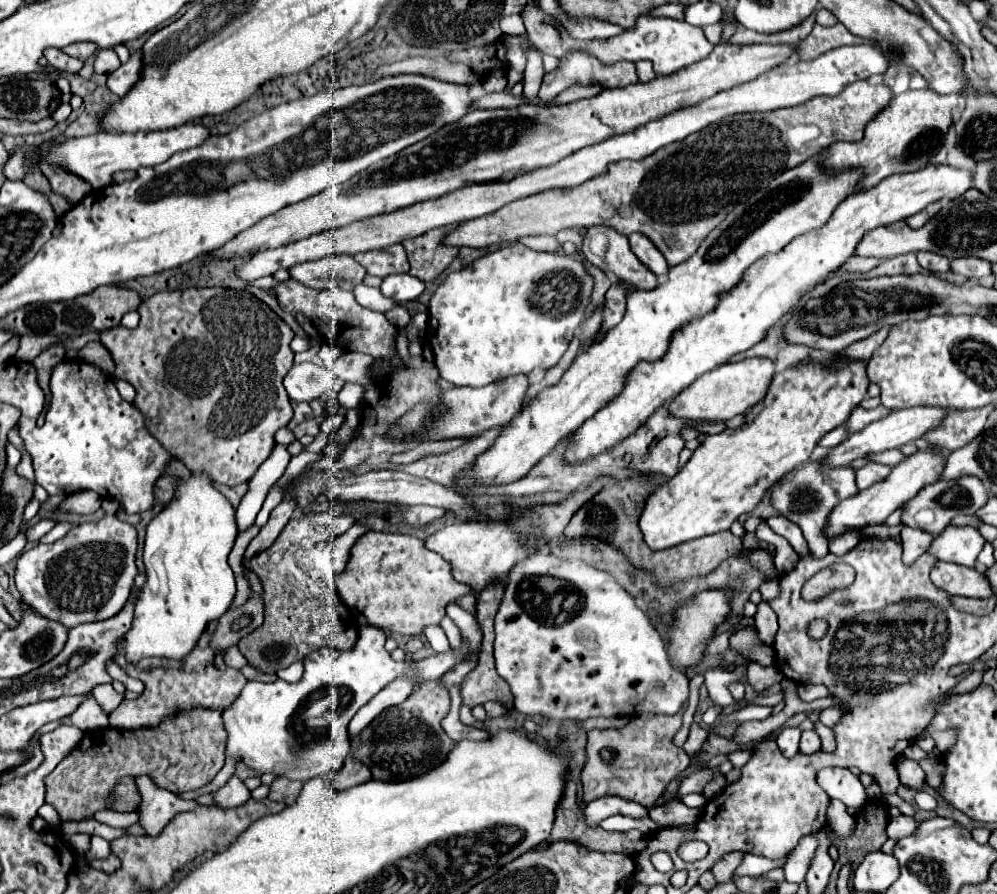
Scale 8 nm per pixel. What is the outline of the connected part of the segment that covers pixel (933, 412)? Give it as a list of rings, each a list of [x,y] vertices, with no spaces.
[[[927,406],[895,410],[895,412],[891,412],[887,418],[881,418],[881,420],[869,424],[867,428],[855,432],[855,434],[849,434],[847,440],[843,440],[839,446],[835,446],[835,448],[833,448],[829,454],[825,454],[819,462],[825,464],[825,466],[831,466],[831,468],[843,468],[843,466],[851,466],[853,460],[867,458],[867,454],[877,454],[877,452],[883,452],[883,450],[901,448],[903,444],[913,442],[913,440],[921,438],[927,430],[935,428],[935,426],[941,422],[941,418],[943,418],[945,414],[947,414],[947,412],[943,412],[943,408],[927,408]]]

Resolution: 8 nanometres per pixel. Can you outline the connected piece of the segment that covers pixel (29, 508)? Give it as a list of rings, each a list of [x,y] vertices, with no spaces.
[[[33,497],[31,499],[31,501],[25,507],[25,510],[24,510],[24,513],[23,513],[22,524],[20,526],[20,532],[24,531],[26,523],[29,520],[31,520],[37,514],[39,508],[40,508],[39,501]]]

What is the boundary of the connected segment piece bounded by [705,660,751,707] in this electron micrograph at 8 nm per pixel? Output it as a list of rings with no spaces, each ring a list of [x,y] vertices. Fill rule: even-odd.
[[[747,660],[745,664],[737,666],[733,672],[725,672],[721,668],[715,670],[707,670],[705,672],[705,686],[709,690],[709,698],[723,707],[735,704],[733,696],[729,694],[729,686],[735,682],[741,682],[745,678],[747,672],[747,664],[751,664],[751,660]]]

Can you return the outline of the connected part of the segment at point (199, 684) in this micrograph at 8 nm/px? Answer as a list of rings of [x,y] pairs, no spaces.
[[[247,572],[247,578],[251,582],[251,596],[247,600],[245,606],[237,608],[237,610],[229,610],[223,614],[223,618],[219,618],[219,630],[213,636],[211,648],[201,650],[195,648],[187,658],[185,658],[185,666],[181,670],[165,670],[165,668],[157,668],[157,670],[135,670],[135,668],[127,668],[127,674],[133,678],[143,680],[145,690],[135,700],[124,699],[109,715],[110,726],[113,728],[121,728],[134,730],[139,728],[153,728],[159,726],[163,722],[163,718],[171,716],[173,712],[189,712],[195,708],[213,708],[213,710],[227,710],[239,696],[239,692],[243,690],[243,686],[247,684],[247,678],[239,672],[229,668],[223,662],[223,654],[229,646],[237,644],[237,640],[243,634],[249,634],[251,628],[239,628],[233,630],[233,622],[247,616],[253,618],[253,628],[257,628],[263,622],[263,602],[261,602],[261,584],[257,580],[255,574]]]

